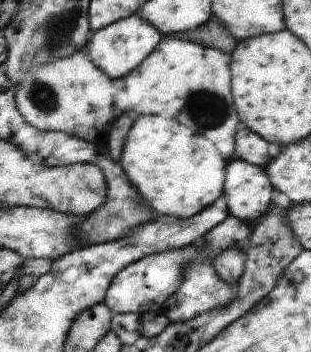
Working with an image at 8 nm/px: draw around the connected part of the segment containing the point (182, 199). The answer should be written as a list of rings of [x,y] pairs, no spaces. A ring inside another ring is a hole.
[[[140,115],[128,131],[120,165],[143,200],[157,214],[186,219],[211,206],[223,194],[226,163],[215,144],[205,135],[189,130],[178,120]]]

